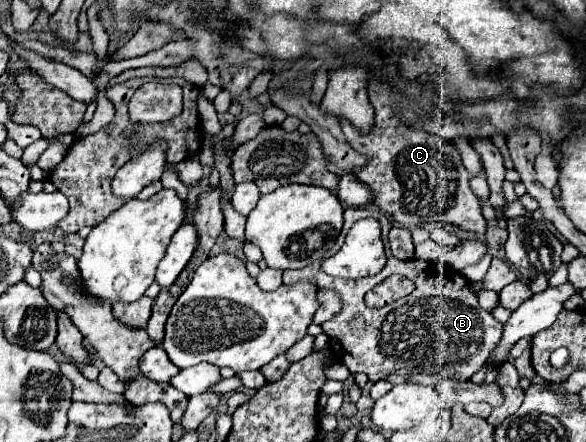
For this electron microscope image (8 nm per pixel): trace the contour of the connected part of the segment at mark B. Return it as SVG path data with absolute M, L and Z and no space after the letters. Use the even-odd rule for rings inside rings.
M388 253L388 263L380 275L356 281L330 277L320 271L320 261L314 261L304 269L284 271L284 285L298 281L310 281L318 289L332 289L340 295L340 313L322 323L322 329L330 337L328 345L334 357L342 361L352 373L366 373L370 381L384 379L390 373L440 373L442 377L468 381L496 349L496 343L500 343L502 323L478 305L478 297L472 291L468 279L442 261L402 261ZM392 273L410 277L416 289L408 297L398 299L388 307L368 309L364 295L374 287L374 279L386 279Z

